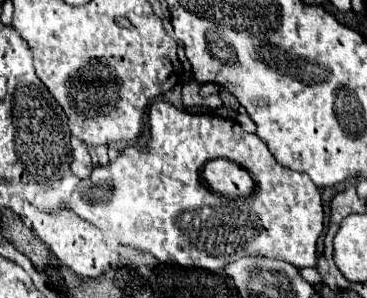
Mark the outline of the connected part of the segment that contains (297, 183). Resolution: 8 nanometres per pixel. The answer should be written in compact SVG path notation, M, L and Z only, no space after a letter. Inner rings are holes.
M158 101L150 105L148 125L150 139L146 145L124 149L116 161L110 161L106 167L94 167L92 175L86 179L78 179L76 175L64 177L58 183L58 189L44 191L34 199L34 205L40 211L52 211L64 203L100 229L120 233L124 245L152 253L160 263L172 261L184 267L216 271L240 257L262 255L284 259L296 267L316 267L316 241L324 229L324 211L320 203L320 191L306 175L282 167L270 155L258 135L244 133L234 119L216 115L192 115L176 109L166 101ZM216 157L228 159L246 169L256 181L256 193L246 199L228 199L208 191L202 185L200 169L206 165L206 161Z

